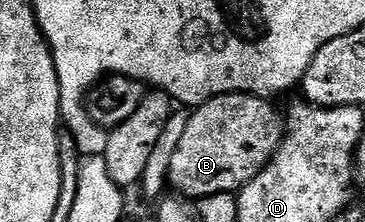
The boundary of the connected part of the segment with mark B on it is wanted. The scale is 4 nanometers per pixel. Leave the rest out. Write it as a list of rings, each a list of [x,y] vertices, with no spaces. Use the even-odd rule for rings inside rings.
[[[220,94],[217,98],[208,98],[204,100],[204,103],[202,103],[196,111],[191,111],[190,128],[182,136],[181,142],[178,143],[178,152],[174,152],[174,160],[170,160],[168,182],[171,183],[171,185],[176,185],[186,197],[193,198],[193,200],[209,198],[211,194],[231,194],[233,192],[239,192],[246,183],[250,180],[254,180],[254,176],[258,176],[268,167],[268,162],[278,152],[278,148],[282,143],[284,143],[286,118],[281,111],[279,114],[279,112],[271,106],[272,104],[273,103],[269,101],[269,99],[259,98],[256,94]]]

